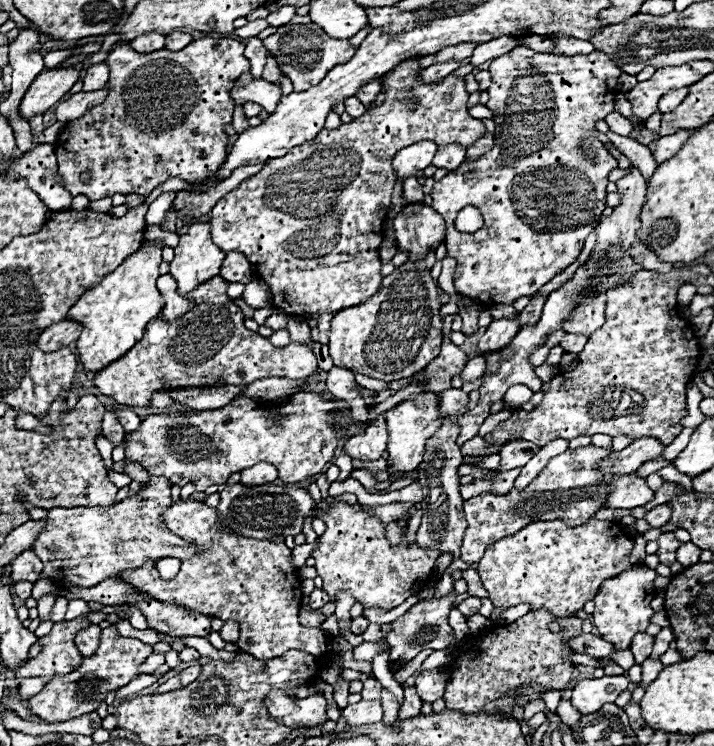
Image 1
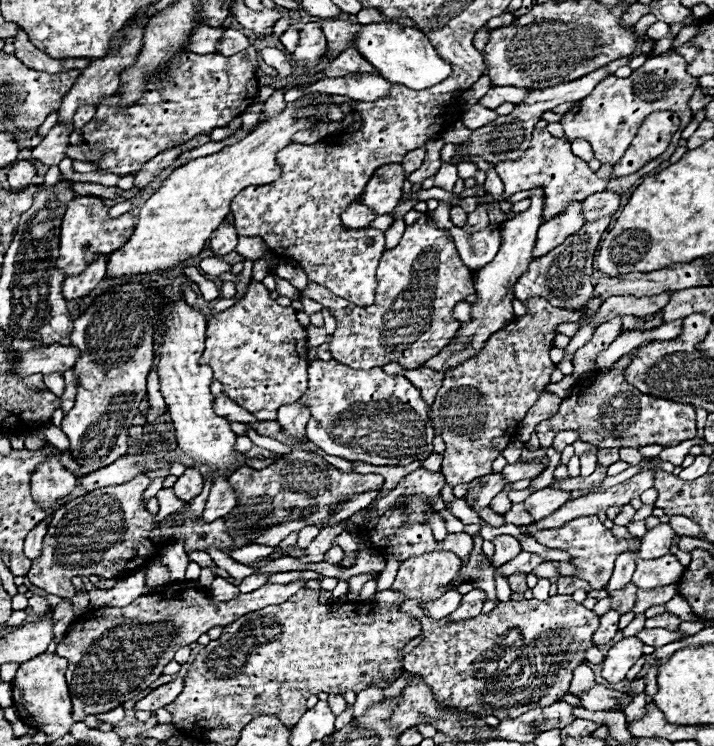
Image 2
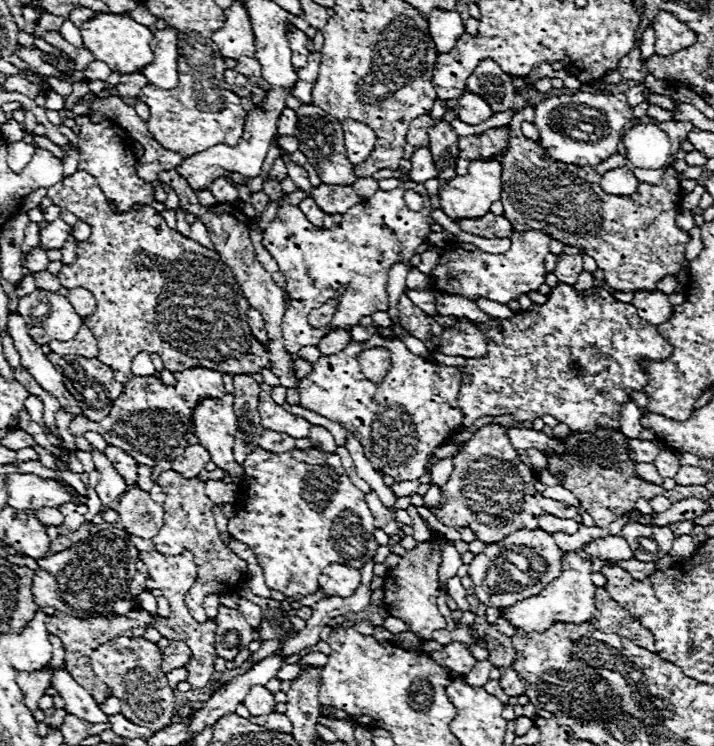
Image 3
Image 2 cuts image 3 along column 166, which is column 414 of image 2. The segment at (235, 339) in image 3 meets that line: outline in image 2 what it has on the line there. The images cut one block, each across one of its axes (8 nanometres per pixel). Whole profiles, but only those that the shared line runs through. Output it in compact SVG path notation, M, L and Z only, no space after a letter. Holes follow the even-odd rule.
M430 212L420 214L420 220L414 226L406 226L406 232L400 240L400 244L392 250L386 250L380 264L378 264L378 288L374 304L370 306L356 306L348 300L332 294L328 288L320 284L308 284L304 294L306 298L312 298L326 308L334 308L338 328L334 332L334 340L330 344L334 360L340 360L342 364L348 364L352 368L376 368L386 366L388 362L398 362L406 370L416 370L422 366L428 358L436 356L456 334L460 322L452 320L452 308L458 302L464 302L466 296L474 294L474 272L468 270L454 246L454 240L446 236L444 230L438 230Z

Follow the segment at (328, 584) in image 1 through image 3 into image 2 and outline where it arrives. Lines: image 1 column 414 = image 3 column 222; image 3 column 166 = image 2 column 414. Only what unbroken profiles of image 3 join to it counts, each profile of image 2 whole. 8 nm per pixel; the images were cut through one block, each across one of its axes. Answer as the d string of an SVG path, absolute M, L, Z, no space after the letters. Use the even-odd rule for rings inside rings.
M418 468L412 474L404 476L404 480L400 480L400 484L390 490L384 498L380 498L376 502L376 516L366 516L368 524L364 524L360 528L360 536L366 536L376 550L380 552L388 552L394 554L400 562L404 562L408 556L416 556L420 552L428 552L428 550L448 550L448 552L456 552L456 556L460 556L462 564L468 564L470 560L470 552L472 552L472 536L458 532L458 534L448 534L446 540L442 544L438 544L432 536L432 530L428 528L428 524L424 524L424 512L428 512L428 508L434 510L434 500L440 498L440 492L444 488L444 476L440 476L440 472L430 472L426 468Z

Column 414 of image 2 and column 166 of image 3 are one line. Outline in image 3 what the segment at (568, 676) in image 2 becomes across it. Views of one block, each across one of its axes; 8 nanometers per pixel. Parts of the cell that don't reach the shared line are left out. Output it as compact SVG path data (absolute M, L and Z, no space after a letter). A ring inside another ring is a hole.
M170 640L170 646L162 650L162 670L168 674L180 666L186 666L190 660L190 648L182 640Z

